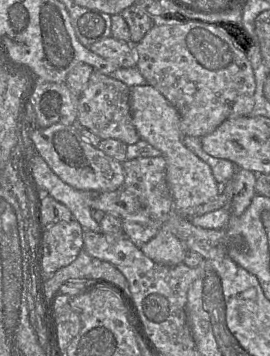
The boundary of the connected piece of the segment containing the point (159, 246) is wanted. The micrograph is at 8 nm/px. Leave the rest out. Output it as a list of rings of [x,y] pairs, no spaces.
[[[164,223],[158,233],[139,249],[154,262],[166,266],[183,263],[187,251],[180,240],[169,230],[168,223]]]

